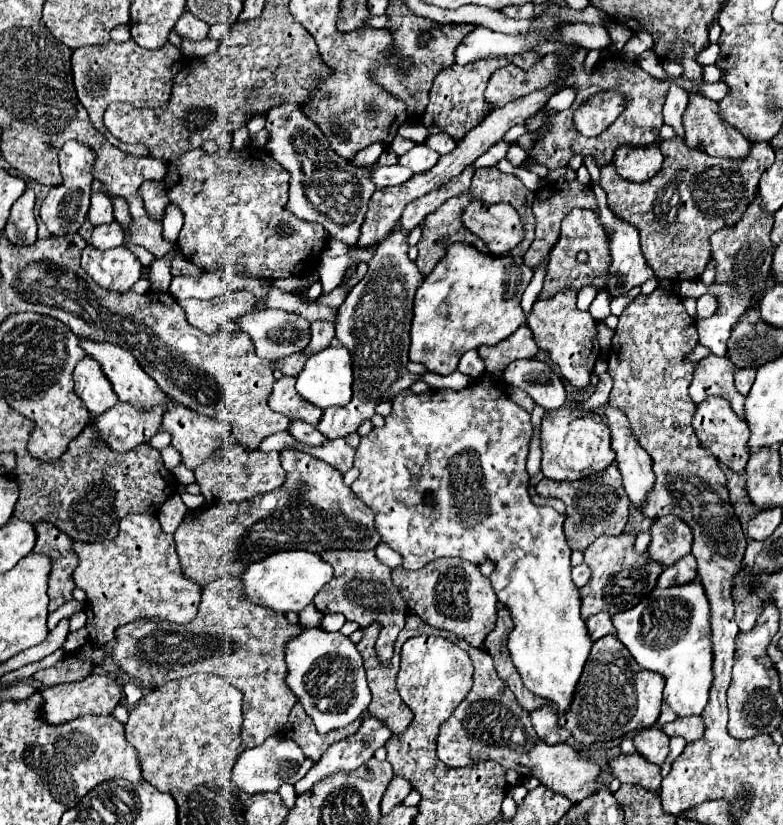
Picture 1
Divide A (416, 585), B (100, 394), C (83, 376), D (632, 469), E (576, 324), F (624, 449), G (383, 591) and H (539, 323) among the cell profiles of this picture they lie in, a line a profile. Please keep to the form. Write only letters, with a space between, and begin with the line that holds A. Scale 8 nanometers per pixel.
A
B C
D F
E H
G

